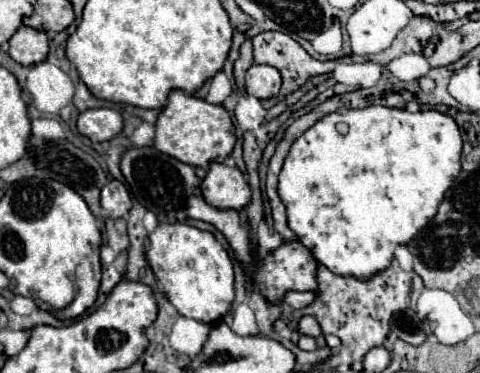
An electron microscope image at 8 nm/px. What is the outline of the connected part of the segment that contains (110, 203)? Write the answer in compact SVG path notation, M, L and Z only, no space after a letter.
M111 179L103 189L101 189L101 207L107 217L119 219L127 217L131 209L131 197L125 189L125 185L117 179Z

